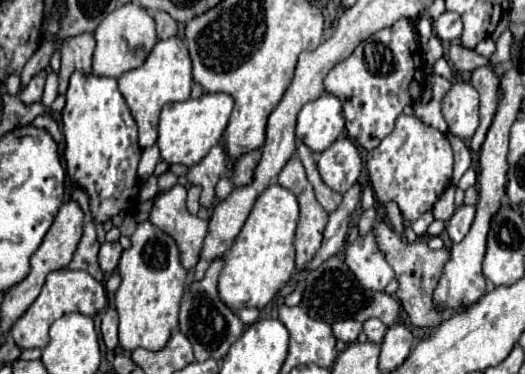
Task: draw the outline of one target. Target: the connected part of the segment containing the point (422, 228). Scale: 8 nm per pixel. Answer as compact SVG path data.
M425 212L425 216L421 216L417 222L413 222L411 228L413 228L413 232L415 232L419 238L425 238L423 234L427 232L427 228L429 228L429 224L431 224L433 220L435 220L433 214L431 214L431 212Z

